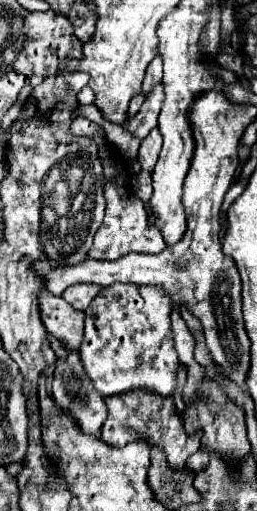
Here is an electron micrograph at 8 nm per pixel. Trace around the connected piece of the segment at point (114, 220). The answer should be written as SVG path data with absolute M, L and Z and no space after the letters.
M95 136L95 142L99 146L101 158L105 158L103 168L105 168L105 200L107 200L107 210L105 210L103 224L101 224L101 228L95 234L95 242L93 242L91 250L89 250L89 256L97 258L97 260L117 260L117 258L121 258L121 256L125 256L129 252L159 254L167 246L165 246L165 240L161 238L161 232L153 230L153 226L149 226L143 202L135 198L131 188L115 186L115 182L113 182L113 178L117 174L117 170L111 164L111 158L115 156L113 146L107 142L105 136Z

